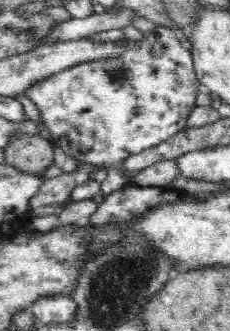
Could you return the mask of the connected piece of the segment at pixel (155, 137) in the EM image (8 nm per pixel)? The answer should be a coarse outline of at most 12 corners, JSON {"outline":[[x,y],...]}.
{"outline":[[177,25],[24,92],[53,141],[131,184],[125,158],[187,128],[202,89]]}

